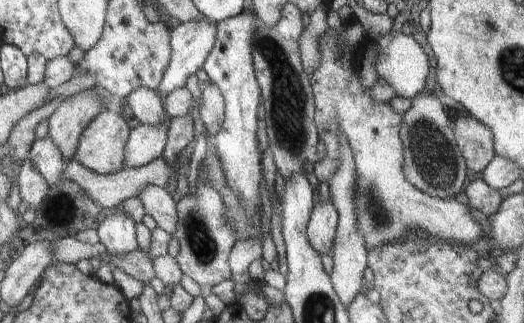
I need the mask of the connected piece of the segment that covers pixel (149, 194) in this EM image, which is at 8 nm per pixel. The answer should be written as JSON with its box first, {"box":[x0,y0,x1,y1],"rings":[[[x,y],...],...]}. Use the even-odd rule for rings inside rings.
{"box":[137,184,178,236],"rings":[[[149,184],[137,194],[137,198],[143,203],[146,214],[149,214],[165,232],[175,236],[178,220],[177,209],[169,192],[165,188]]]}

